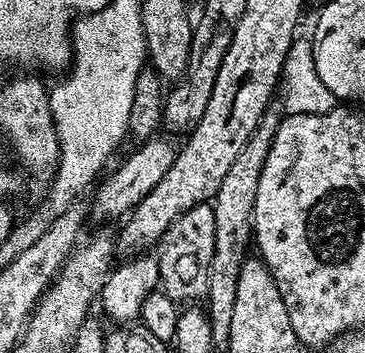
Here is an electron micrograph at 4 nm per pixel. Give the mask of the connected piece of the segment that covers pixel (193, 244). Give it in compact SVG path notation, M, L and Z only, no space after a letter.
M212 204L196 205L179 215L155 249L161 276L160 288L176 303L193 303L208 291L208 269L215 251L215 215Z

